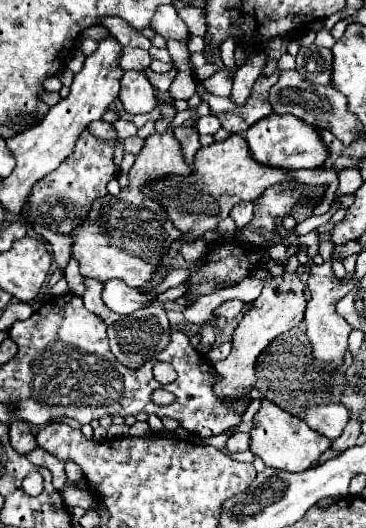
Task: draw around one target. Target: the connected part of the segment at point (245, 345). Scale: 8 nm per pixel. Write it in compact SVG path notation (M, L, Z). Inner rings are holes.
M293 253L285 265L283 277L265 279L265 287L261 295L253 301L253 309L241 319L241 323L233 331L233 349L229 357L215 365L215 371L219 375L215 395L219 399L225 399L225 403L229 403L229 399L237 399L237 395L245 395L247 399L251 399L251 389L255 389L255 381L257 381L255 379L257 357L277 335L293 329L297 323L303 321L307 301L303 297L305 287L297 277L297 267L299 267L299 259L297 253Z

